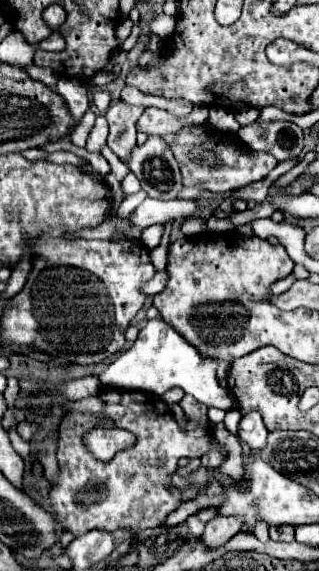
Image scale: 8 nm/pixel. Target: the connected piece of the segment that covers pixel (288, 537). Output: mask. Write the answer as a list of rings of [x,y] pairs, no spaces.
[[[271,526],[269,528],[269,536],[275,542],[291,542],[291,540],[295,540],[293,538],[295,536],[295,528],[293,526]]]

